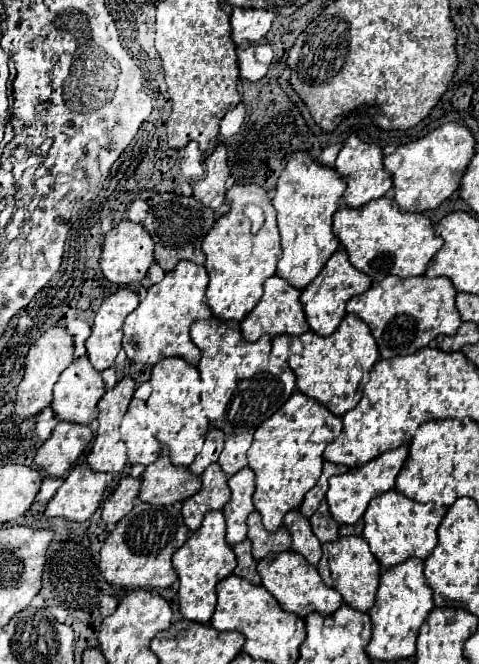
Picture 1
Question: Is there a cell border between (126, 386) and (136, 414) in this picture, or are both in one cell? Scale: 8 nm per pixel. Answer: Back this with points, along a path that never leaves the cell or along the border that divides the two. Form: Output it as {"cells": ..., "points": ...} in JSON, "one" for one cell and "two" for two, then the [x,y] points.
{"cells":"two","points":[[128,463],[127,446],[119,433],[119,425],[133,398]]}

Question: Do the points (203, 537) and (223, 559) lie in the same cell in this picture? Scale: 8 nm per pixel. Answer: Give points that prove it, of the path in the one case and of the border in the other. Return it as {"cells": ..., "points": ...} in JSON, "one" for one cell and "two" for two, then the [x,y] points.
{"cells":"one","points":[[211,549]]}

